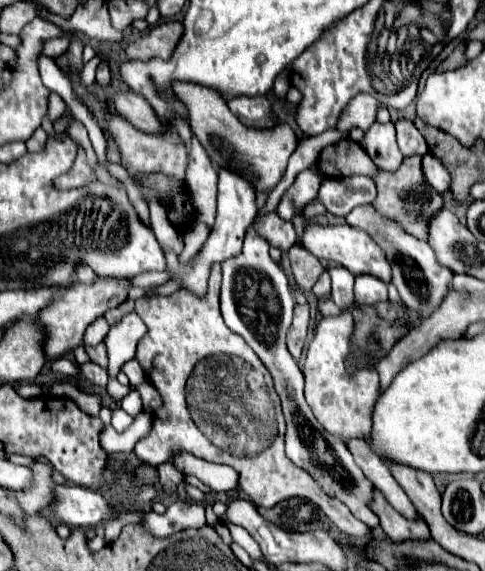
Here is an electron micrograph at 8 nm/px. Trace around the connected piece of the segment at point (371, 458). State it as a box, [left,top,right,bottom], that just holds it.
[346,440,418,518]

